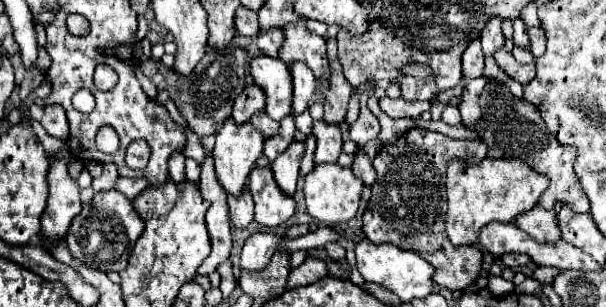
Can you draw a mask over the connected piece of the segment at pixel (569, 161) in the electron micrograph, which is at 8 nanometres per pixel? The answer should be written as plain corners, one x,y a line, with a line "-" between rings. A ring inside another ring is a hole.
485,87
481,95
481,109
485,111
485,119
481,129
477,129
487,143
487,157
491,159
519,159
527,163
537,173
549,179
549,189
541,197
541,205
545,209
553,209
555,203
563,203
571,207
575,213
589,213
589,199
585,197
575,173
573,163
577,151
571,145
561,145
549,129
545,129
543,117
535,105
527,105
525,101
517,101
509,95
505,87

